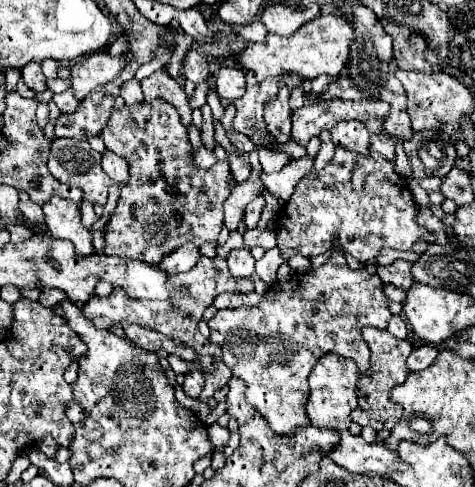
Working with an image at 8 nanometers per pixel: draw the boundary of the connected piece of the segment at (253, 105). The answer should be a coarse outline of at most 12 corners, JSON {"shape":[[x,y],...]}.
{"shape":[[246,71],[246,93],[234,101],[232,121],[254,149],[278,145],[264,123],[264,105],[276,79],[258,83]]}

